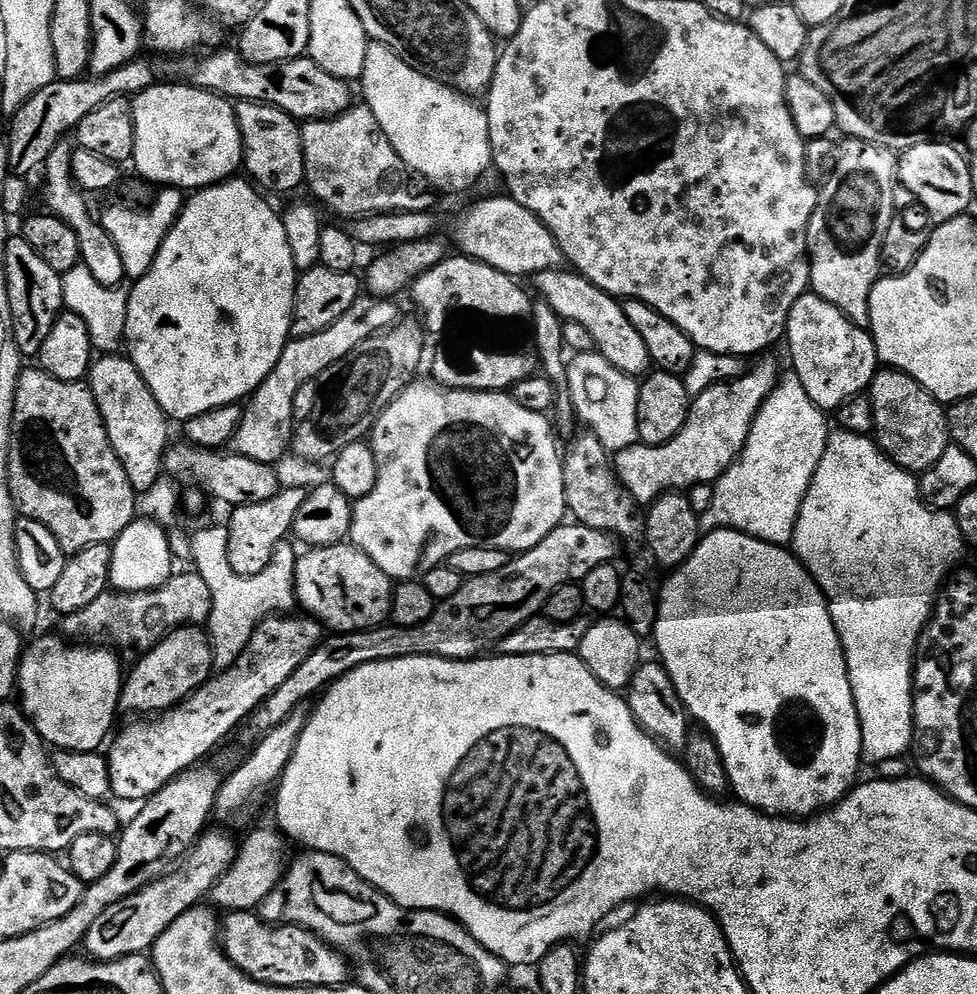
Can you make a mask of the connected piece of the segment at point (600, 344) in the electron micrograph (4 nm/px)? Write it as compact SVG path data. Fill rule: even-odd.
M563 267L551 268L540 272L534 277L534 284L540 291L539 295L547 300L548 305L565 322L578 322L590 333L596 343L595 351L605 356L618 370L622 370L627 376L640 378L649 371L652 359L646 350L646 342L638 335L638 330L630 326L624 313L624 305L617 297L611 296L609 292L603 292L598 286L594 286L575 270L564 272Z

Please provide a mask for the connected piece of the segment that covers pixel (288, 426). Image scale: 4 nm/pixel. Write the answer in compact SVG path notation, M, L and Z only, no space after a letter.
M361 295L354 306L350 306L350 310L346 310L346 314L342 314L342 318L338 318L338 322L334 322L326 330L310 334L306 338L289 339L274 370L247 397L240 413L238 428L230 441L231 451L246 458L254 458L263 464L279 465L279 460L284 455L289 455L294 435L294 394L298 394L302 386L319 378L322 370L331 368L339 360L346 358L346 354L366 342L366 338L389 331L398 320L396 308L392 304L395 303L388 298Z

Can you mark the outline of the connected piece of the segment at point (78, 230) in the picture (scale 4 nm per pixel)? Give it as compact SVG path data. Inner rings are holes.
M61 138L47 156L47 162L42 166L42 172L45 172L42 188L42 196L47 206L45 209L51 215L61 218L74 230L74 234L78 238L81 265L107 288L117 288L125 281L125 267L122 266L118 248L106 234L105 228L102 227L94 214L93 216L90 214L85 193L76 186L72 176L72 158L75 149L71 139Z

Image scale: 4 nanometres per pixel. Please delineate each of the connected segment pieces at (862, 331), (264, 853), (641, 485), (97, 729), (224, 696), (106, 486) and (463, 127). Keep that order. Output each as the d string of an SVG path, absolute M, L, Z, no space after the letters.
M805 294L794 302L790 310L790 318L786 329L788 352L792 355L791 371L806 386L806 394L810 394L810 402L822 409L835 410L850 398L867 393L872 379L881 367L880 356L876 352L876 343L872 341L872 333L868 328L859 328L842 310L838 310L830 302L826 302L815 294Z
M275 827L272 828L256 828L245 838L244 844L242 840L236 861L230 866L230 870L226 870L226 874L222 874L210 893L210 900L213 900L211 903L217 909L224 908L228 912L251 912L259 909L270 890L284 876L286 861L289 859L288 852L284 849L286 840Z
M760 358L751 365L750 370L745 371L743 376L738 376L734 380L728 380L725 384L715 384L710 386L701 396L695 397L691 401L686 426L670 442L650 446L639 442L630 445L626 450L615 453L614 467L616 476L622 482L622 486L627 488L628 493L635 498L637 504L647 506L652 501L657 500L663 492L674 492L677 490L687 490L693 484L715 485L722 473L740 457L740 451L744 449L746 438L750 432L750 426L764 399L776 388L776 381L782 375L782 369L772 360Z
M40 636L21 651L19 703L45 745L53 744L53 749L66 752L97 751L99 744L109 739L118 713L122 672L120 676L117 653L104 646L85 646L56 636Z
M273 614L267 620L263 620L254 630L246 650L228 668L217 671L207 682L204 683L196 692L188 696L179 704L168 709L167 712L159 713L155 718L136 718L133 724L128 724L120 733L115 733L111 741L112 749L106 752L108 769L110 770L110 782L112 783L111 795L117 796L120 800L137 800L143 802L148 797L153 796L158 790L162 790L176 776L187 772L189 768L197 767L201 763L203 756L208 756L240 723L247 721L251 717L252 711L306 658L316 649L317 644L322 639L322 628L317 621L311 618L304 620L291 620L293 617L288 614Z
M39 366L25 367L18 378L12 433L7 441L6 475L17 513L23 519L42 522L58 538L65 554L81 552L86 546L112 544L137 519L138 493L130 486L130 478L126 478L126 470L110 446L98 402L87 383L62 382Z
M369 43L366 50L366 66L362 77L363 103L378 118L378 126L390 138L390 146L398 150L404 164L417 177L425 176L433 189L444 192L464 192L487 168L493 167L492 147L488 137L488 113L476 105L473 97L441 84L431 75L414 70L394 50L385 44Z

